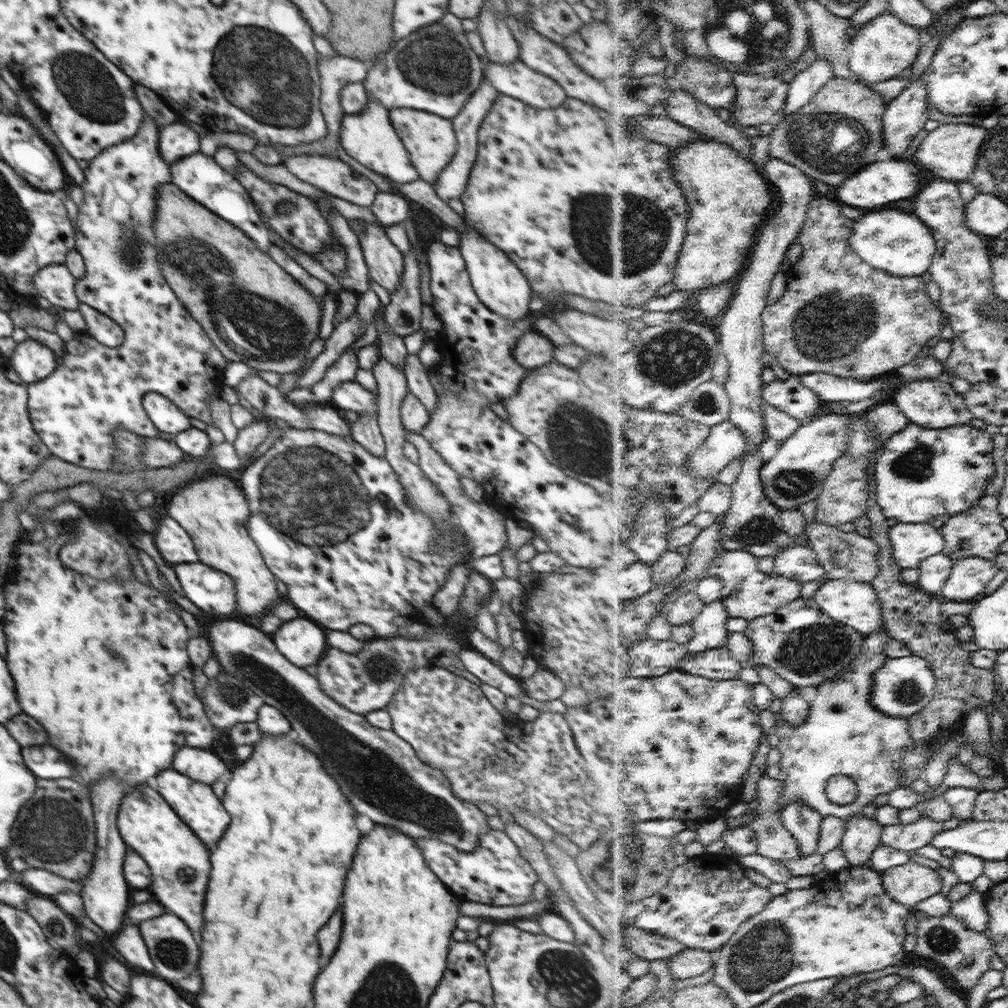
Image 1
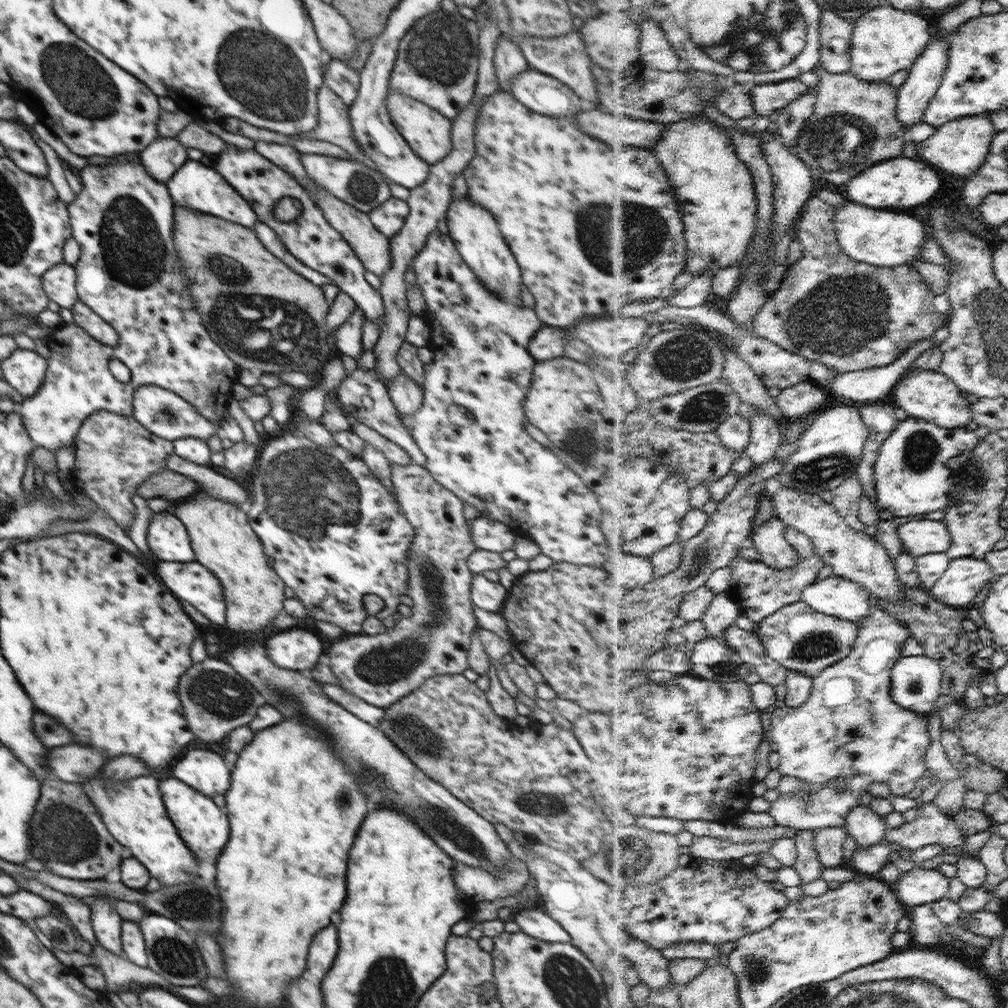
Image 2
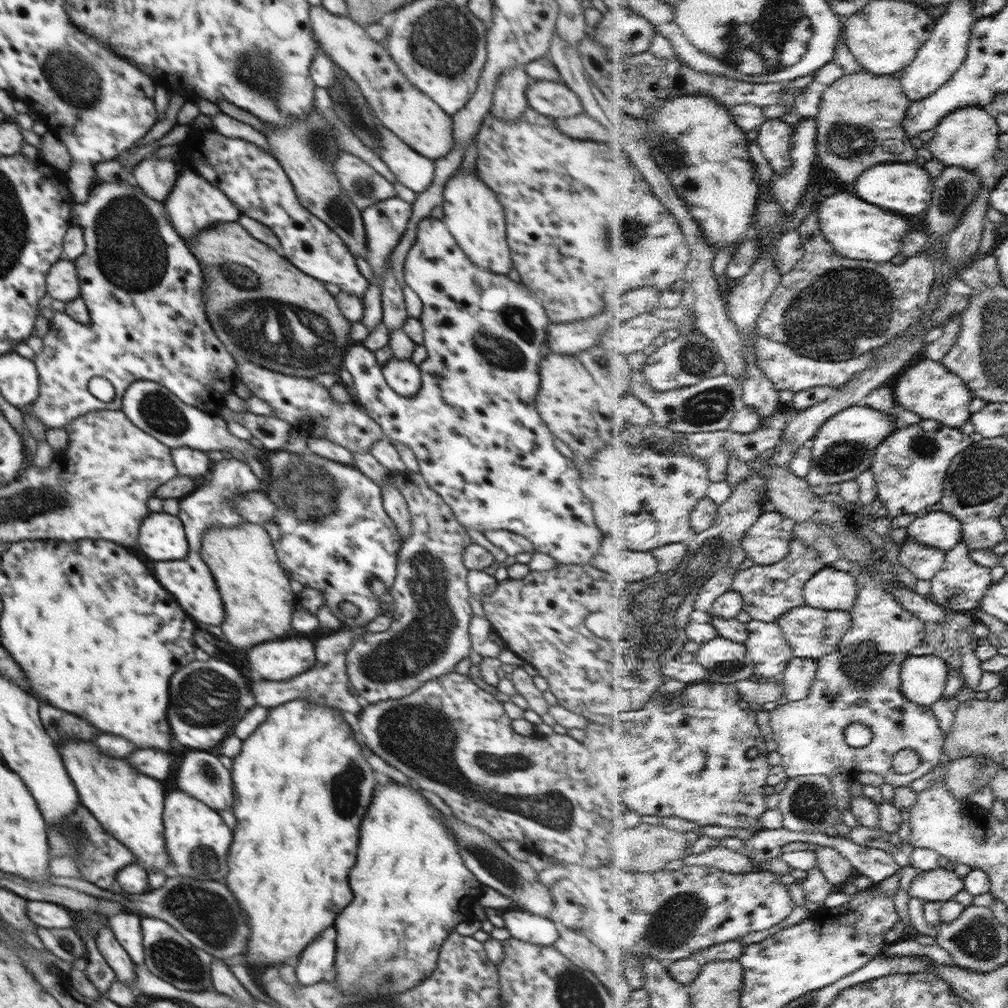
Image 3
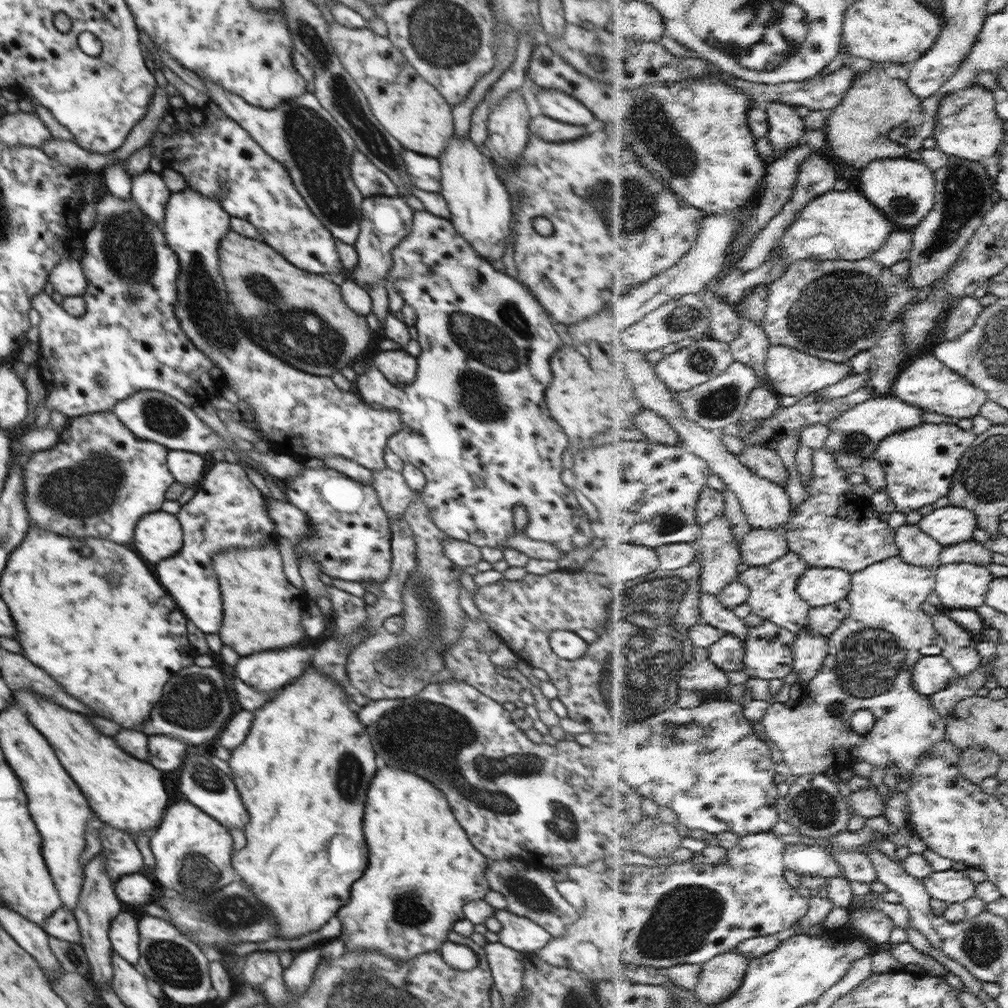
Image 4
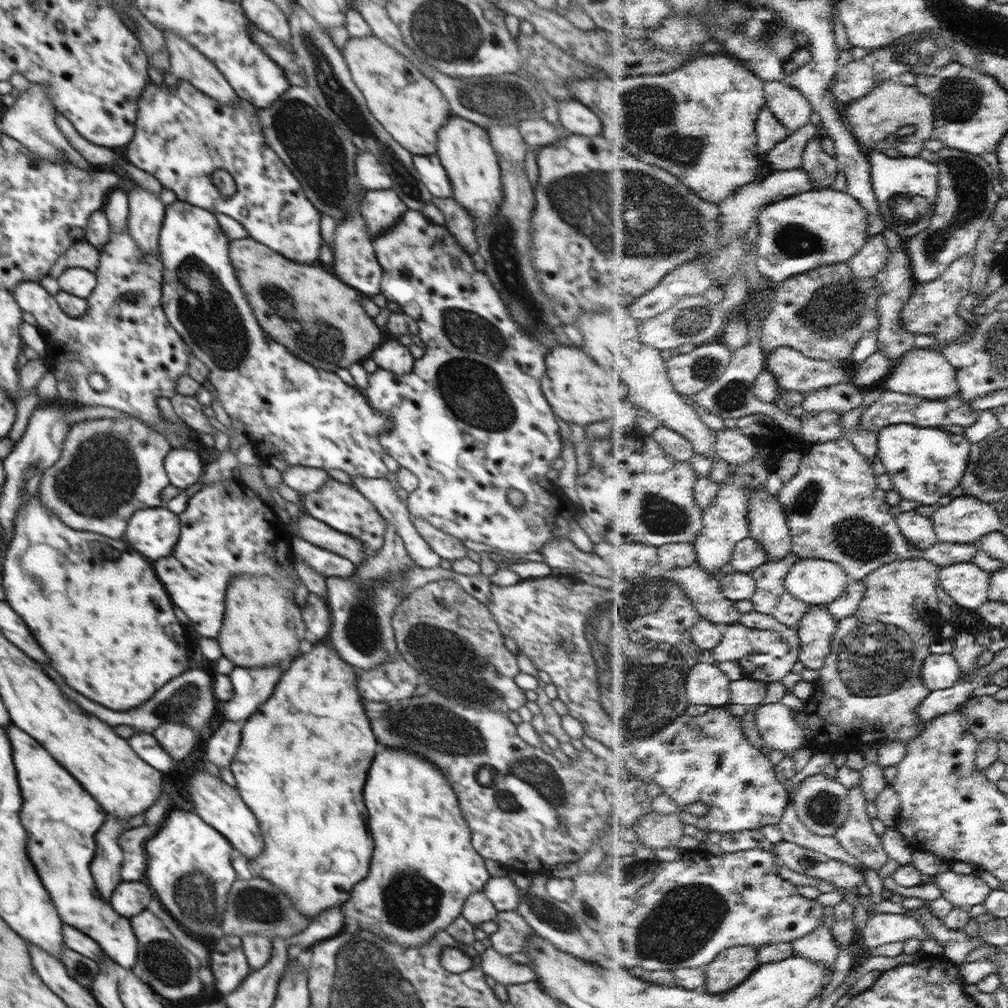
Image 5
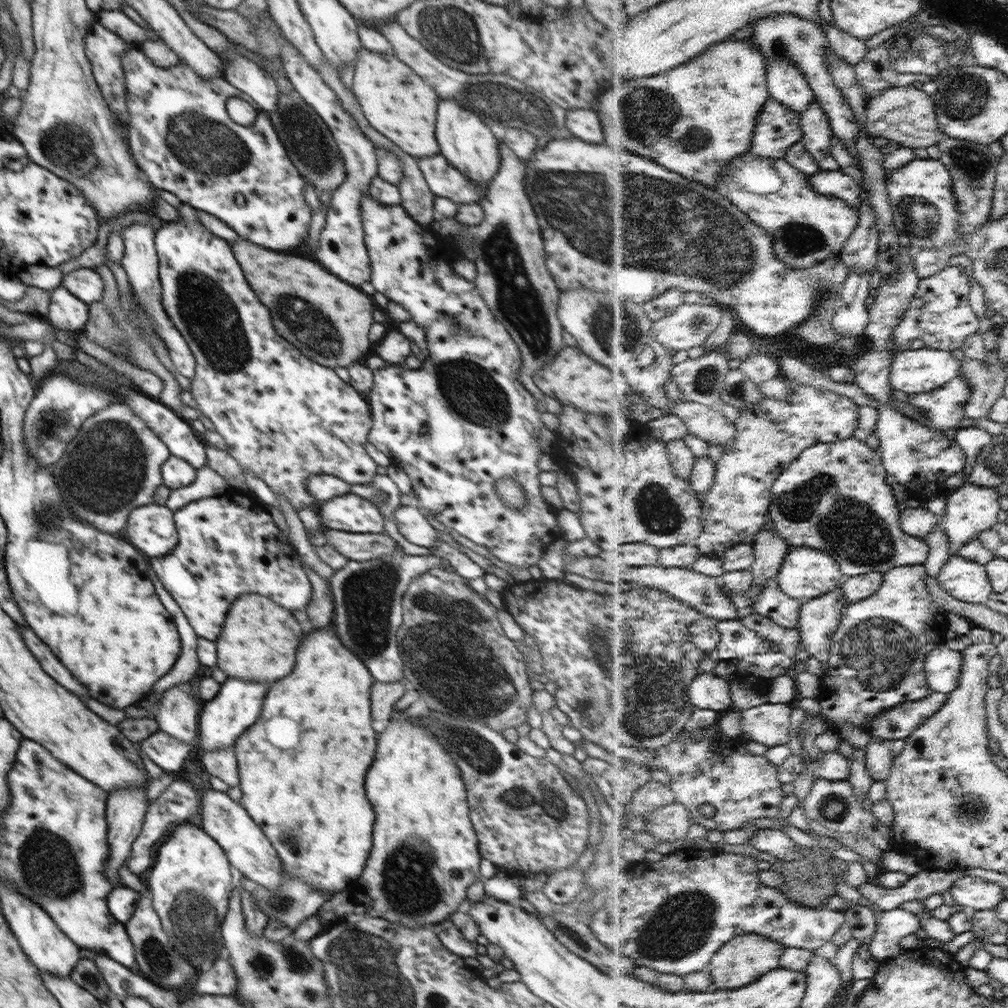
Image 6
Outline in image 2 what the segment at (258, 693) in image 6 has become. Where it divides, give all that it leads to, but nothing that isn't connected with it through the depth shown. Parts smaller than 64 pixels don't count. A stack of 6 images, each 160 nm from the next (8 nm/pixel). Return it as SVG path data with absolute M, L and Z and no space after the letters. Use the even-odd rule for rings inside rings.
M296 626L268 638L266 648L276 666L307 673L318 662L320 654L325 653L327 646L322 644L328 642L320 642L316 630L310 630L310 626Z

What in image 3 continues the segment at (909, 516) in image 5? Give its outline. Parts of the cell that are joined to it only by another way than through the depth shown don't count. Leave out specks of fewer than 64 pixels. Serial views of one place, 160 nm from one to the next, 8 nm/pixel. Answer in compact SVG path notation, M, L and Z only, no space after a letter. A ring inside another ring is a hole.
M906 537L900 545L900 562L918 579L933 581L946 565L945 550L928 546L915 538Z

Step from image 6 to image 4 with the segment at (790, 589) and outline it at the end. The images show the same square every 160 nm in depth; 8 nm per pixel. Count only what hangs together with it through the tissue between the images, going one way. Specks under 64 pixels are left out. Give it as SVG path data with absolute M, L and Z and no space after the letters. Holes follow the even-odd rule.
M814 566L800 579L800 594L813 606L832 605L849 598L854 573L844 568Z

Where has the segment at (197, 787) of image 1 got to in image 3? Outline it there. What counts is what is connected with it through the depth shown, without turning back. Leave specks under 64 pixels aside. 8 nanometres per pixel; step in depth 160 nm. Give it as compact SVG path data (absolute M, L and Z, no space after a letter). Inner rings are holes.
M172 790L165 796L163 823L164 840L173 860L169 875L224 882L228 874L226 854L232 844L233 831L224 823L218 811L187 792Z

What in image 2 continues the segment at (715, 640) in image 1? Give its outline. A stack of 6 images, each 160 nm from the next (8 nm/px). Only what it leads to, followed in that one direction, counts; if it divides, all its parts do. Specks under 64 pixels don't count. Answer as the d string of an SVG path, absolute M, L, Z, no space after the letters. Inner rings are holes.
M726 591L716 595L702 619L710 637L713 636L722 642L727 642L727 630L736 624L740 615L742 615L740 606L734 602L729 591Z

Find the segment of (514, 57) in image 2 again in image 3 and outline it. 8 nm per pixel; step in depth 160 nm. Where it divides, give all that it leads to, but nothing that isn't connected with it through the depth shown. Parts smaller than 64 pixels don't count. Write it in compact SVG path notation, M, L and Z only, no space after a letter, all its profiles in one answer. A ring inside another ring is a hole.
M523 65L515 66L495 82L493 105L490 110L497 119L513 121L520 118L523 110L528 108L525 90L532 79Z

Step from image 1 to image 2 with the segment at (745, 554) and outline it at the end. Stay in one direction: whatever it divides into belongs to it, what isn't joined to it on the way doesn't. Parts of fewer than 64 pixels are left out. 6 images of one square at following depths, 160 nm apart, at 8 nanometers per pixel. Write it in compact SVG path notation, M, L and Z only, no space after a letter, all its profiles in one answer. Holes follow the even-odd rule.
M788 526L787 538L801 554L803 561L798 566L779 570L779 568L773 568L763 563L760 559L748 560L744 556L737 556L731 564L734 574L732 586L728 591L734 598L734 602L740 606L742 615L759 624L771 614L776 614L778 610L782 610L786 605L802 601L804 591L817 581L820 572L827 565L816 550L814 541L805 532L796 527Z

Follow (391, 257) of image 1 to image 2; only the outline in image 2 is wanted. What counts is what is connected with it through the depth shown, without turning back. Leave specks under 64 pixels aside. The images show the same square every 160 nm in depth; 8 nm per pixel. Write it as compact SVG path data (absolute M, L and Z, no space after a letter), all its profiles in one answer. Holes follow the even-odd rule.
M313 182L313 190L308 190L309 197L315 202L318 209L324 214L328 224L334 228L348 245L352 248L356 257L362 262L366 270L372 272L377 277L384 277L392 267L392 258L390 258L390 242L389 238L380 234L372 225L369 214L364 213L352 205L346 204L334 194L330 194L328 189L322 188L319 184Z

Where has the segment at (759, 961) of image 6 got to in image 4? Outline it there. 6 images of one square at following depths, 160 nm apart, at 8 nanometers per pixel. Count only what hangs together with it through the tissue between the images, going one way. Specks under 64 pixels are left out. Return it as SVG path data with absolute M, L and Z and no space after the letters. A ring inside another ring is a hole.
M739 950L728 951L705 964L696 993L709 1006L726 1002L742 989L751 959Z

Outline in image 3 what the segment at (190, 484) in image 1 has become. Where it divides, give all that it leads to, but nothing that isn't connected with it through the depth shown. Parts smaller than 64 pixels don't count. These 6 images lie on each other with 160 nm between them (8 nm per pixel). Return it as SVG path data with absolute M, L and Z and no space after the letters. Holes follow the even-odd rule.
M244 521L238 526L206 529L199 553L222 594L226 620L220 628L232 646L250 648L266 640L298 634L291 625L297 593L280 568L271 536L262 525Z

